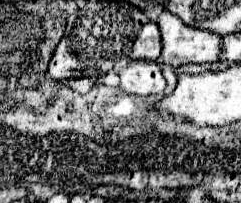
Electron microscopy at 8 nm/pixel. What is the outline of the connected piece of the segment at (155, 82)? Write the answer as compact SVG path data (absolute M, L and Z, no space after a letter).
M129 61L121 71L121 91L129 95L155 95L163 93L165 79L161 67L153 61Z

